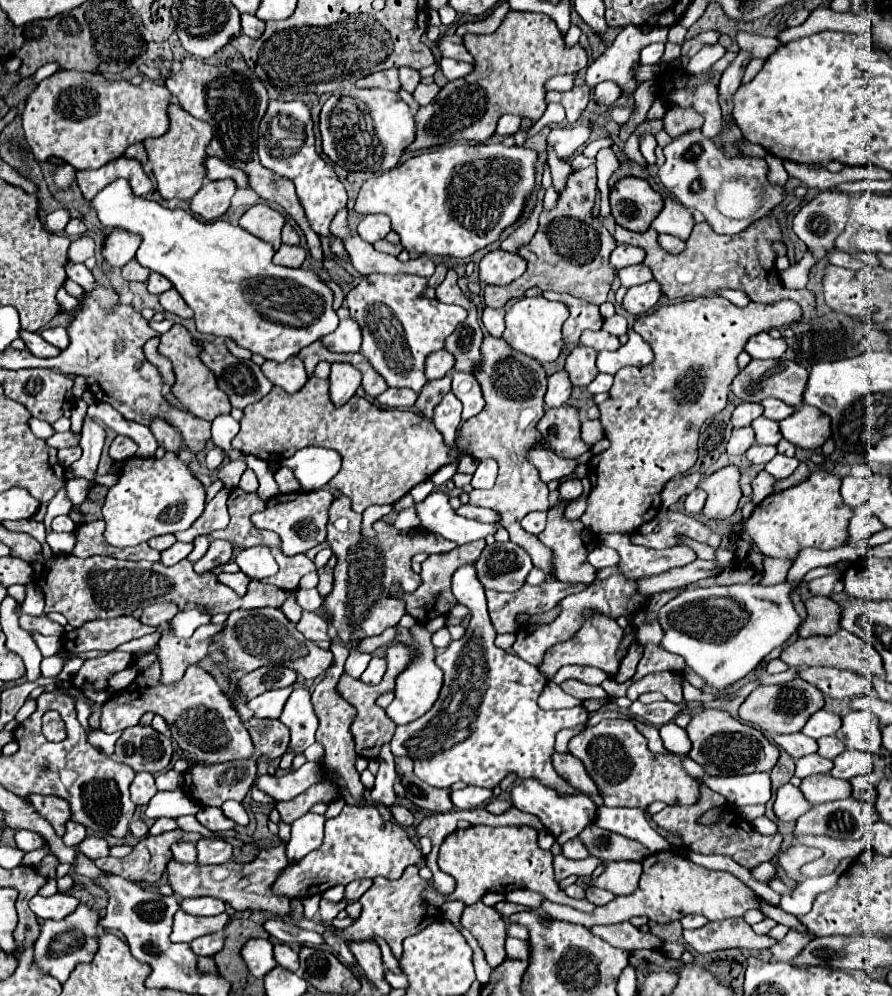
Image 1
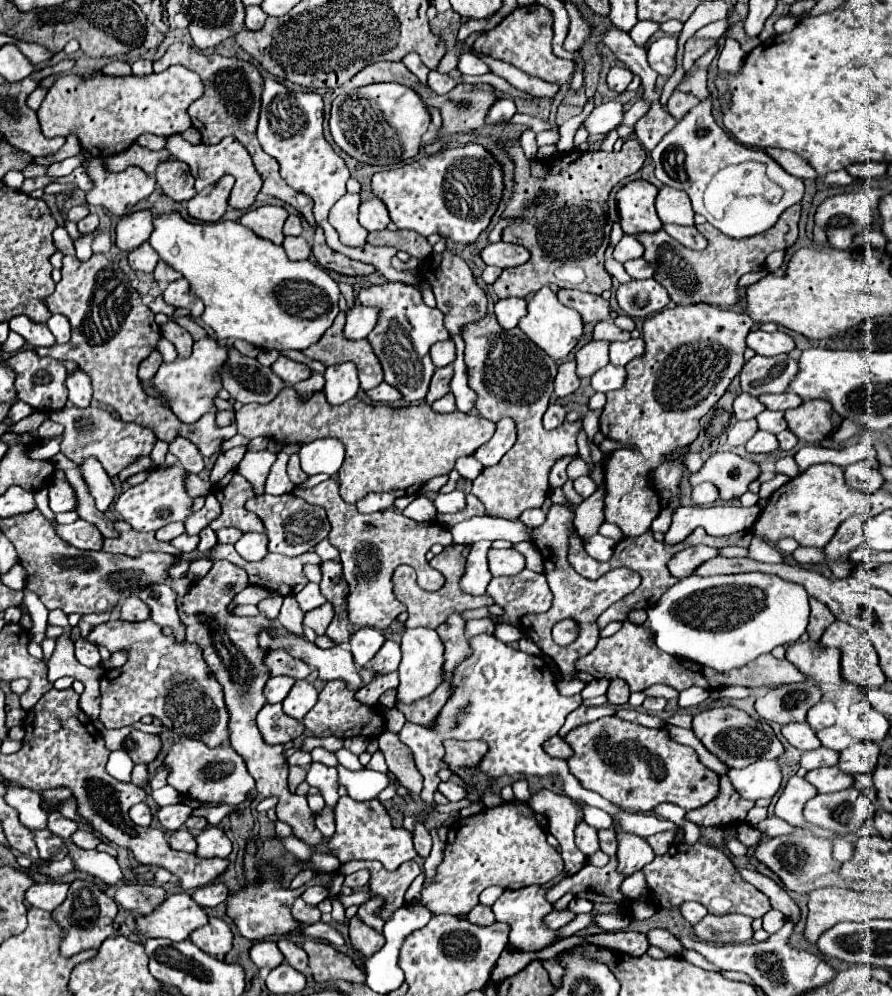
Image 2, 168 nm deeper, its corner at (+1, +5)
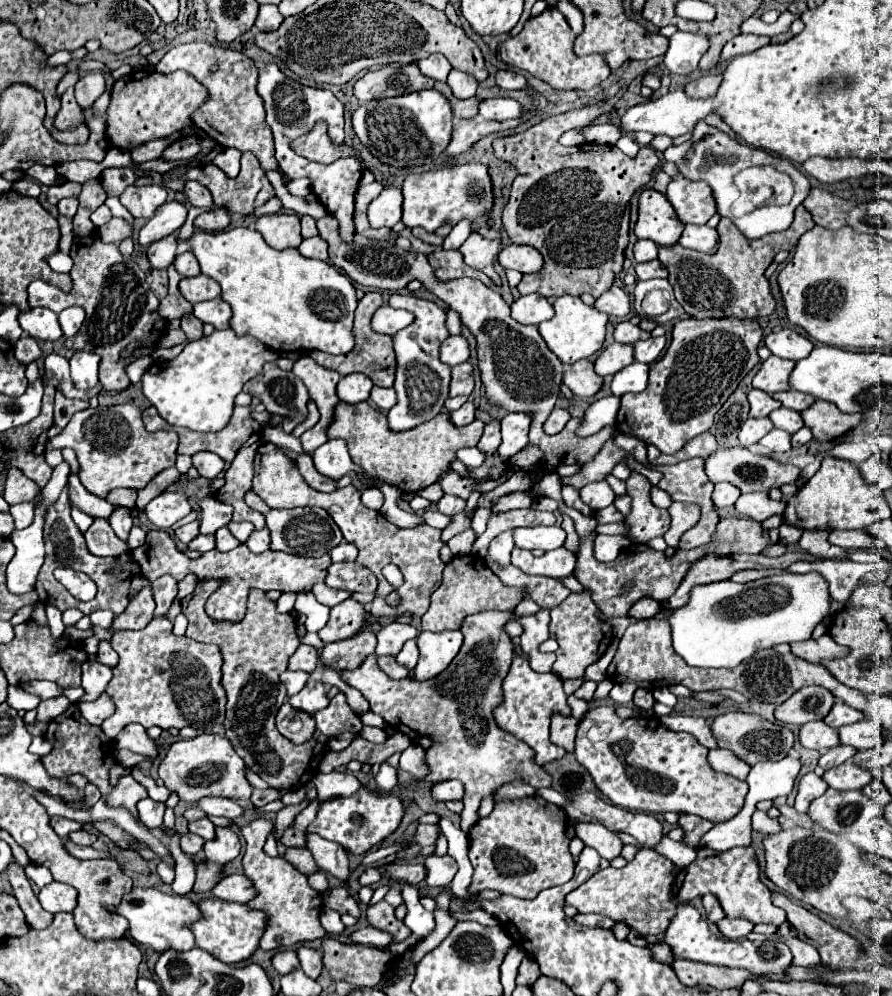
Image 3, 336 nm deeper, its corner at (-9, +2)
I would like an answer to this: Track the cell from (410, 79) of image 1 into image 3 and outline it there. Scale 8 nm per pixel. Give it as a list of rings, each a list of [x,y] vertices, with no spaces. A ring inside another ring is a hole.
[[[429,55],[421,61],[417,61],[417,67],[421,69],[423,75],[435,79],[435,81],[445,81],[449,71],[451,71],[451,65],[449,61],[443,57],[443,55]]]

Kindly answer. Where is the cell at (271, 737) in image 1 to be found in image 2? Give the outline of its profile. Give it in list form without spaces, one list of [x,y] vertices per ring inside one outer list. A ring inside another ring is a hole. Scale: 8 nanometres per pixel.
[[[265,704],[257,716],[257,724],[267,744],[287,744],[305,732],[305,726],[287,716],[281,704]]]

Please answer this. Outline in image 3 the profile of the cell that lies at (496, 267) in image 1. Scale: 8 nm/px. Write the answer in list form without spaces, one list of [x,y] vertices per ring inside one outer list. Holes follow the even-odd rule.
[[[509,245],[499,251],[497,261],[505,269],[515,269],[519,273],[537,273],[543,267],[541,253],[529,245]]]

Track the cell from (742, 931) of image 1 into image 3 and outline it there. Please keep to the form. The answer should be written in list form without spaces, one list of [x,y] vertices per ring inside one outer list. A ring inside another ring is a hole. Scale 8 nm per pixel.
[[[725,917],[717,923],[717,927],[719,927],[721,935],[727,937],[727,939],[743,939],[753,931],[755,925],[747,919],[729,919],[729,917]]]

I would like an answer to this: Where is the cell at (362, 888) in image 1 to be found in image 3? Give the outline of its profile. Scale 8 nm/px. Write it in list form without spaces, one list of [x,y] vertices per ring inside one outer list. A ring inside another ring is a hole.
[[[367,867],[365,873],[359,877],[359,883],[361,883],[361,885],[375,885],[379,879],[381,879],[379,869],[377,869],[377,867]]]

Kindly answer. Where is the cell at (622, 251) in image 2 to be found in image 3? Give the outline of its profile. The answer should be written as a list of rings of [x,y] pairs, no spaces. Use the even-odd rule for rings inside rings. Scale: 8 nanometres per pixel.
[[[637,241],[633,245],[633,255],[635,255],[637,263],[653,261],[653,259],[657,259],[657,243],[653,243],[653,241]]]

